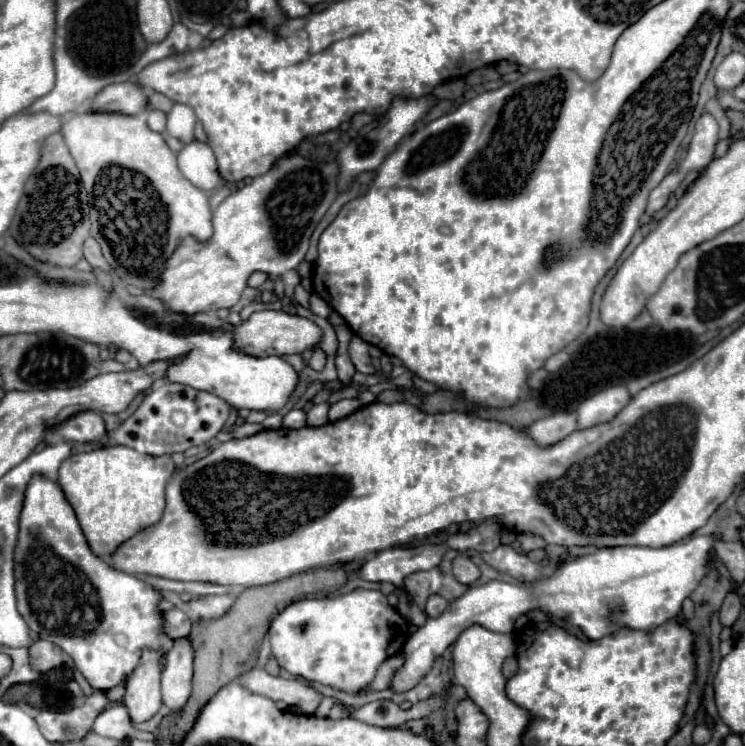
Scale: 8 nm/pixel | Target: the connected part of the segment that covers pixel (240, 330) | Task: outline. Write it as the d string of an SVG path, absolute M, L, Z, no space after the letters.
M276 310L254 312L246 322L234 328L236 332L236 348L252 354L252 356L284 356L284 354L302 354L304 350L312 350L322 342L322 330L308 318L292 316Z

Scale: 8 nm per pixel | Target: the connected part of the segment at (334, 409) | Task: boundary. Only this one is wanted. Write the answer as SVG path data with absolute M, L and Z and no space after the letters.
M360 398L340 400L340 402L336 402L336 404L332 404L332 406L330 406L330 420L334 422L334 420L340 420L340 418L346 418L348 414L356 412L360 406L362 406Z

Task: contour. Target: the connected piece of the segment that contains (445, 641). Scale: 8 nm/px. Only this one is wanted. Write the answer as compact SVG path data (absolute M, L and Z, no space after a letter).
M718 534L694 536L684 544L672 544L666 548L600 548L594 554L568 560L556 568L550 578L534 580L530 584L488 582L470 586L466 594L450 602L448 610L436 618L428 618L406 642L406 662L396 672L392 688L404 692L414 688L432 668L434 660L470 626L478 624L492 632L512 632L518 616L528 610L542 610L544 614L568 622L588 638L600 640L612 636L624 628L652 632L668 620L674 620L682 612L682 602L704 580L708 566L712 564L714 544L722 540Z

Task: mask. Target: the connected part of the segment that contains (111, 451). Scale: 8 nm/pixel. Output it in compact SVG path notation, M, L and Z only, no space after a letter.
M106 446L66 458L60 466L58 484L78 516L90 550L108 558L116 554L122 542L162 518L166 506L164 490L174 470L170 456L146 456L128 446Z

